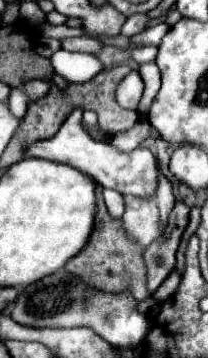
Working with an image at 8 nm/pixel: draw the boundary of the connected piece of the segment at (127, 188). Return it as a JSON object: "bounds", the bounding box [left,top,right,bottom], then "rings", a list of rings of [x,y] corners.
{"bounds":[27,109,159,197],"rings":[[[73,109],[69,119],[61,125],[59,133],[53,139],[45,139],[45,141],[37,141],[33,143],[27,153],[31,157],[41,157],[41,159],[49,159],[49,161],[59,161],[65,165],[71,165],[75,169],[81,169],[83,173],[89,173],[95,181],[99,181],[103,187],[107,189],[115,189],[121,195],[135,195],[135,197],[153,197],[155,189],[159,185],[159,171],[157,171],[157,159],[153,157],[153,153],[145,147],[137,147],[129,153],[117,151],[111,143],[103,143],[103,141],[93,141],[89,137],[89,133],[79,125],[81,123],[81,109]]]}

